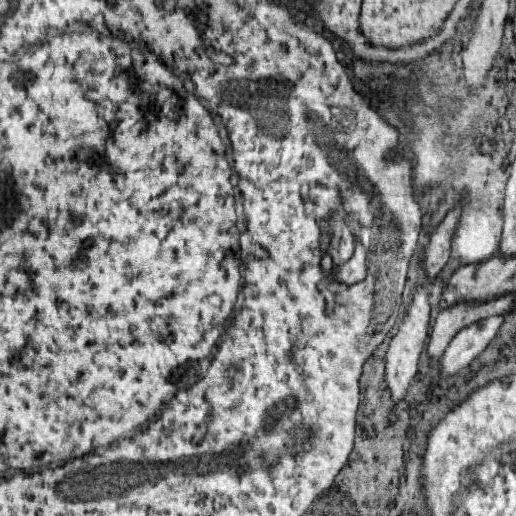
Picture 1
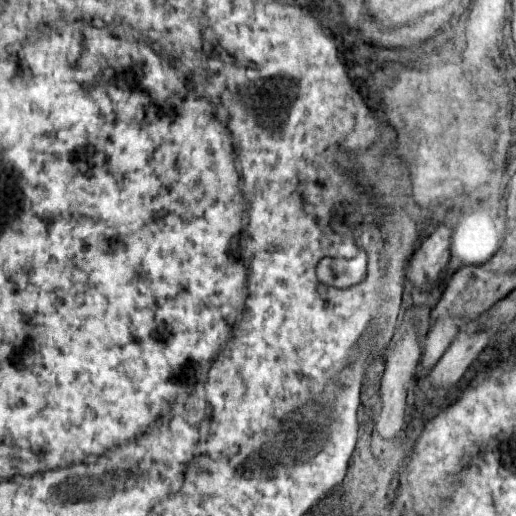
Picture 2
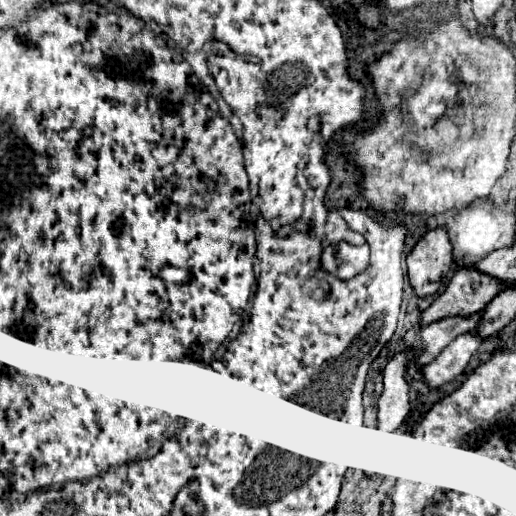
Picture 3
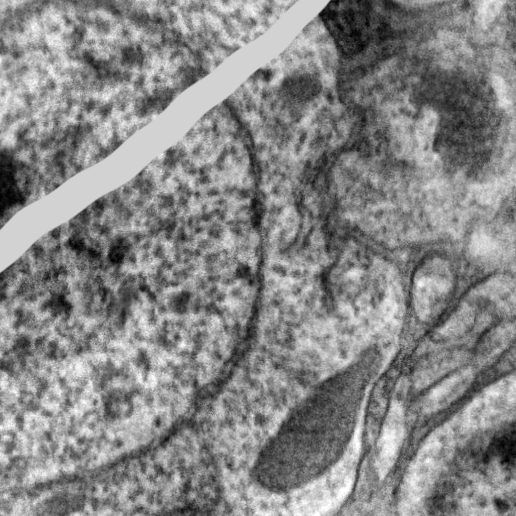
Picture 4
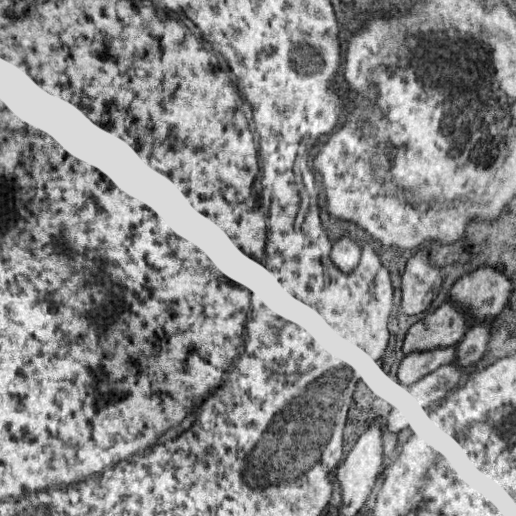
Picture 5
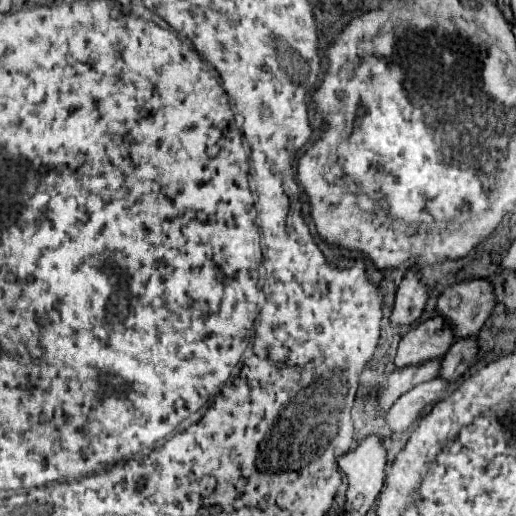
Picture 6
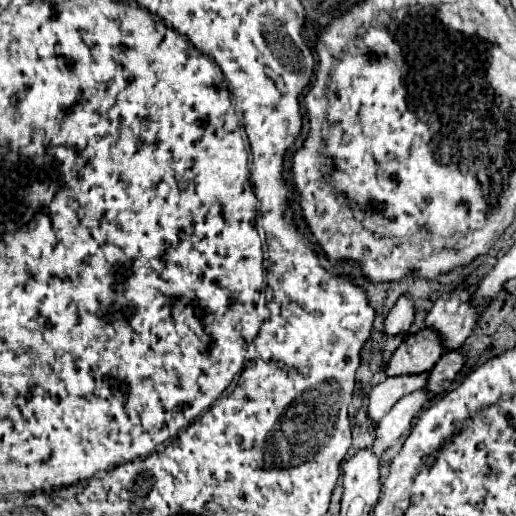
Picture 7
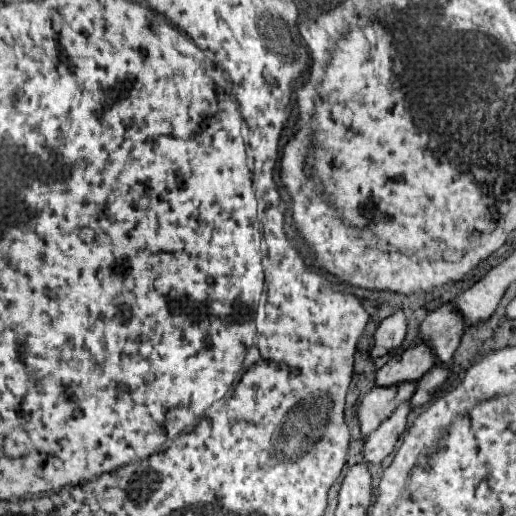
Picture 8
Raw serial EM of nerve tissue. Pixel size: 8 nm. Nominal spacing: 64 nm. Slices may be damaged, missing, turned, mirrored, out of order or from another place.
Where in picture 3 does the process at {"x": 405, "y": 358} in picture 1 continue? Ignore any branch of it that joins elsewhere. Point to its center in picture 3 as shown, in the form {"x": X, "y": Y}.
{"x": 393, "y": 409}

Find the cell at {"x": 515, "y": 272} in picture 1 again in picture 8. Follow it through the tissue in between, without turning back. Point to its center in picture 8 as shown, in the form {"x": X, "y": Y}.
{"x": 413, "y": 365}

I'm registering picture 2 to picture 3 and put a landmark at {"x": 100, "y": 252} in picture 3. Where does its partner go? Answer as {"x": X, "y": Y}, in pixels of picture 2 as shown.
{"x": 93, "y": 270}

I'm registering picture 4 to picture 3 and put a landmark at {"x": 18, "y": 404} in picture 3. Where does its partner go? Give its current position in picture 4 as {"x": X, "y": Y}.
{"x": 30, "y": 398}

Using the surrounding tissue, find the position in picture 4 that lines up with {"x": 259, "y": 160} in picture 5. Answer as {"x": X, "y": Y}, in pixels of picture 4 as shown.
{"x": 259, "y": 182}

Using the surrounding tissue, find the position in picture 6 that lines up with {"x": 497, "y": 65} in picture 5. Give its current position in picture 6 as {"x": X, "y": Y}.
{"x": 486, "y": 78}

